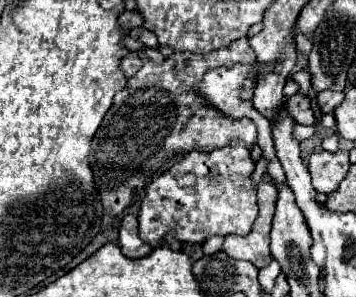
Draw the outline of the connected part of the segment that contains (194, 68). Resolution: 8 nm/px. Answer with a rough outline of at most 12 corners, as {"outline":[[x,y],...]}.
{"outline":[[246,37],[206,55],[146,61],[114,97],[90,149],[118,215],[174,157],[256,143],[196,85],[256,63]]}

